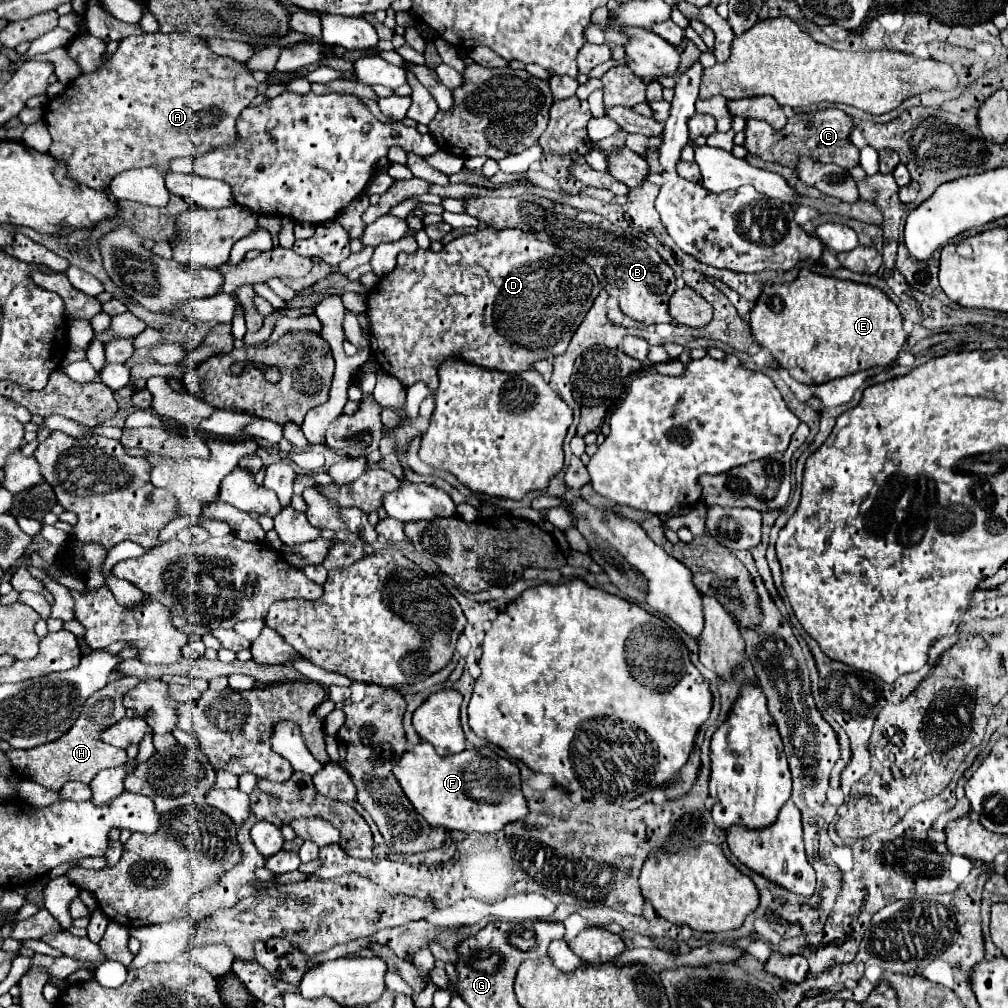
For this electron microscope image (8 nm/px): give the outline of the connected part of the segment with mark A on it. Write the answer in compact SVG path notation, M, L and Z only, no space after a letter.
M156 33L126 37L114 57L92 73L82 73L66 91L54 97L44 113L44 123L52 135L50 155L68 167L70 177L92 187L108 189L110 181L128 169L156 165L168 173L170 161L178 157L198 157L208 149L236 143L236 119L258 95L258 81L246 63L216 55L208 43L192 33Z

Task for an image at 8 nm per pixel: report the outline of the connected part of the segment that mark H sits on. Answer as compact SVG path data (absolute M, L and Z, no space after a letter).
M118 677L118 679L110 681L104 689L100 689L100 693L94 693L92 697L88 697L88 701L84 703L84 709L80 711L80 717L76 719L72 729L68 733L64 733L64 737L60 737L58 741L52 741L48 745L40 745L36 749L28 749L28 751L10 749L6 755L8 755L14 771L18 775L22 775L24 779L30 779L30 781L42 785L44 789L58 791L66 781L90 783L102 769L126 765L126 761L128 761L126 751L106 745L98 733L102 733L104 729L108 729L114 723L118 723L120 719L124 719L126 709L122 705L122 697L124 697L124 693L128 693L128 689L134 689L140 681L142 679L138 679L138 677Z

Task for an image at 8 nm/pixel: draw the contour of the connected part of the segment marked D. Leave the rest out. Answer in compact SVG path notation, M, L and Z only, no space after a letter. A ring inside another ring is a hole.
M478 229L476 233L452 239L438 253L418 249L398 255L396 269L384 275L368 293L372 355L382 371L400 379L404 387L424 381L430 393L438 389L438 367L450 357L484 369L522 373L536 361L552 359L566 351L600 289L602 285L596 273L584 259L556 245L548 245L532 237L532 233L524 233L522 229Z

